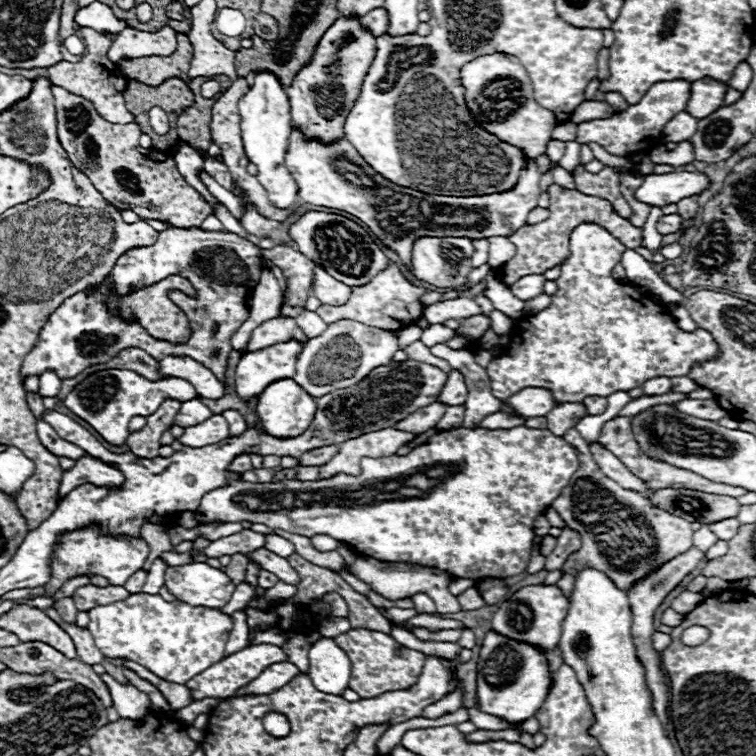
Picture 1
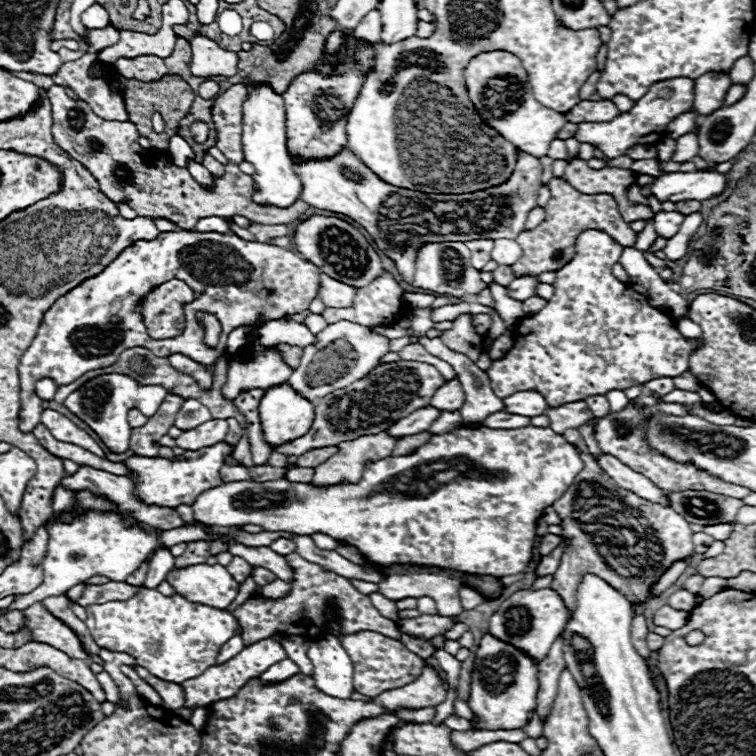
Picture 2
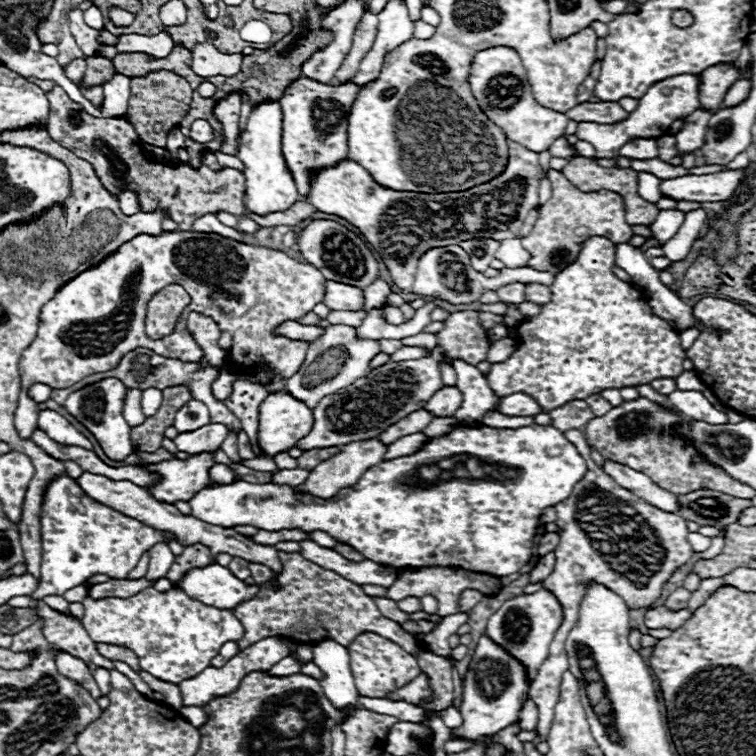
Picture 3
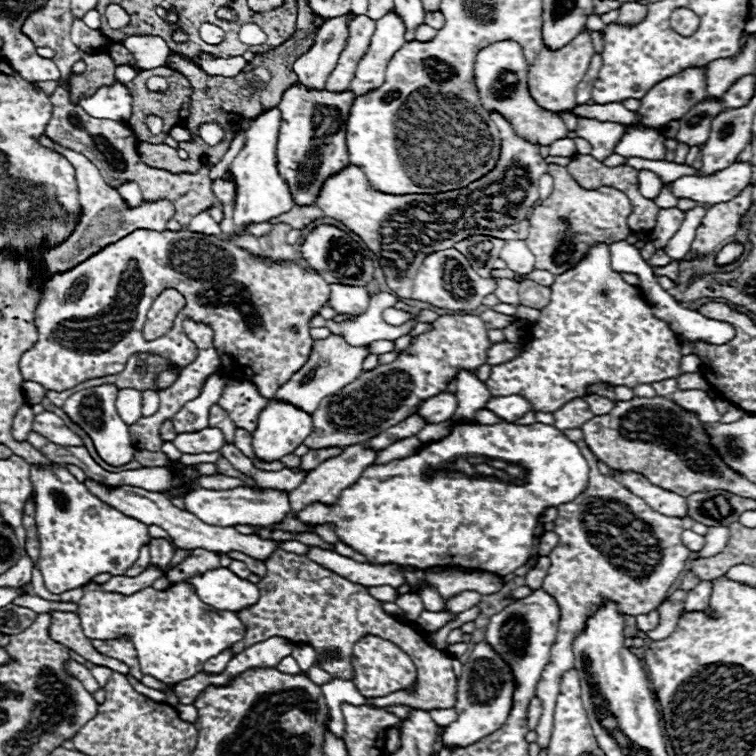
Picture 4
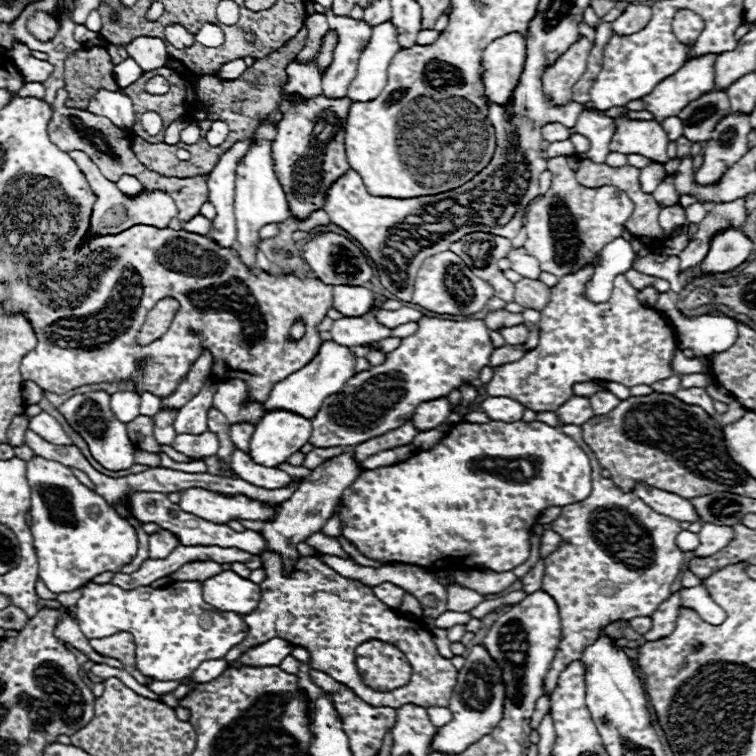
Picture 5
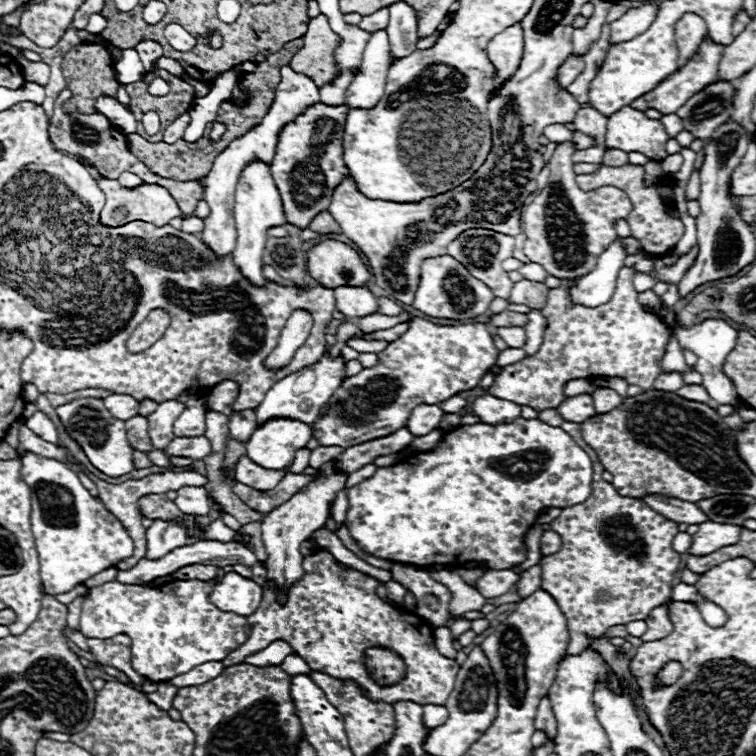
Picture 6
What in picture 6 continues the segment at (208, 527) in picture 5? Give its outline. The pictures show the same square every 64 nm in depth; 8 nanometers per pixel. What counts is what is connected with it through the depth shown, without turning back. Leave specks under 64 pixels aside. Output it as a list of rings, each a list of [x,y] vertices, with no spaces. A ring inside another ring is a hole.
[[[148,494],[138,500],[142,516],[154,520],[154,518],[176,518],[184,516],[178,506],[166,498],[166,494]],[[222,520],[212,522],[212,526],[208,528],[208,532],[202,536],[202,540],[220,540],[220,542],[230,542],[234,540],[234,530],[230,530]]]

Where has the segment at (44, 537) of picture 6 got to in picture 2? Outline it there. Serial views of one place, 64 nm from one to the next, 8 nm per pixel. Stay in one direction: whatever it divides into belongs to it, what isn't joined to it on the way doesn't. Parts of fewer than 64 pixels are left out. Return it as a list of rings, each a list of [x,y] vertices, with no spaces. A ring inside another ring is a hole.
[[[62,484],[54,488],[52,494],[52,510],[54,510],[54,522],[46,524],[48,530],[48,548],[46,556],[42,560],[42,572],[44,580],[42,584],[28,596],[20,596],[18,602],[10,604],[4,610],[18,608],[24,610],[32,606],[34,602],[40,602],[48,596],[60,596],[66,594],[72,586],[92,578],[92,576],[106,576],[114,582],[126,582],[126,578],[148,558],[148,554],[158,546],[174,546],[180,542],[194,542],[194,540],[206,540],[206,534],[202,528],[176,528],[176,530],[164,530],[160,534],[146,532],[136,524],[124,526],[122,518],[114,512],[102,512],[102,510],[88,510],[86,514],[76,516],[72,522],[62,522],[60,514],[64,510],[72,510],[76,502],[76,492],[66,490]]]

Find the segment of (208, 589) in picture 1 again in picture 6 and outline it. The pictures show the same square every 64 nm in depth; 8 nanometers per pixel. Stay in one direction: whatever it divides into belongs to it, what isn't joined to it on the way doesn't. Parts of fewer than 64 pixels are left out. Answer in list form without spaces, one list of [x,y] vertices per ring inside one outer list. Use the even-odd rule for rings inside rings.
[[[228,572],[212,590],[212,604],[220,610],[236,612],[240,616],[254,614],[262,602],[262,586],[236,572]]]

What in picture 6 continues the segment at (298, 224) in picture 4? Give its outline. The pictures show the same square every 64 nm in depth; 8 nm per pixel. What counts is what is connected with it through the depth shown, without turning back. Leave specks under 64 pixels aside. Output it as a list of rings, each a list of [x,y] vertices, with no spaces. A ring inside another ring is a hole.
[[[330,212],[318,214],[318,216],[310,222],[308,228],[314,230],[314,232],[320,232],[320,234],[338,234],[338,232],[342,232],[342,230],[340,230],[340,224],[332,218]]]

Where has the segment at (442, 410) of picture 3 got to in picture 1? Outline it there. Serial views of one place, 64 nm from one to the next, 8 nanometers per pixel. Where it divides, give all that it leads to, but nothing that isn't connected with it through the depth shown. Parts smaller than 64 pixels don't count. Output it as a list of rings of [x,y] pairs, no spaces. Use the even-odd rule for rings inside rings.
[[[452,370],[452,374],[448,376],[448,380],[446,380],[446,384],[440,390],[436,400],[446,404],[446,406],[460,406],[466,402],[466,396],[468,396],[468,390],[466,390],[466,384],[462,380],[462,374]]]

